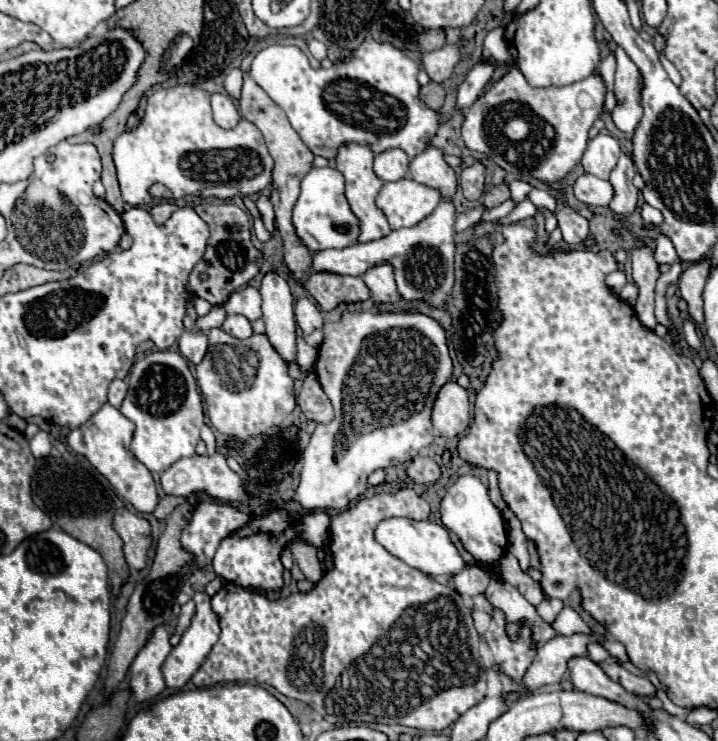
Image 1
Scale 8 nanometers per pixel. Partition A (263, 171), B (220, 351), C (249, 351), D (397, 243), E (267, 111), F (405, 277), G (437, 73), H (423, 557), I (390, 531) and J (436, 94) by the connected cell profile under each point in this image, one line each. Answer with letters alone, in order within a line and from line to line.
A
B C
D F
E
G
H I
J

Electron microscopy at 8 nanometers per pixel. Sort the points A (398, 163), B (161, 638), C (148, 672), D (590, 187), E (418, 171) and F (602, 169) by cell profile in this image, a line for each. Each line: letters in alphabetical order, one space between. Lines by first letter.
A
B C
D
E
F

